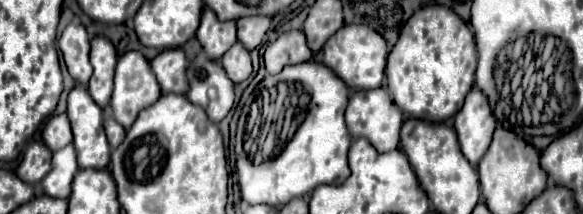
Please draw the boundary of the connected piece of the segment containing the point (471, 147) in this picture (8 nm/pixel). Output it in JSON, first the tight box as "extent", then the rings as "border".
{"extent":[455,88,497,166],"border":[[[473,88],[467,94],[463,108],[455,116],[455,132],[459,136],[461,152],[471,162],[471,166],[477,166],[487,152],[495,126],[497,124],[487,96],[479,88]]]}

